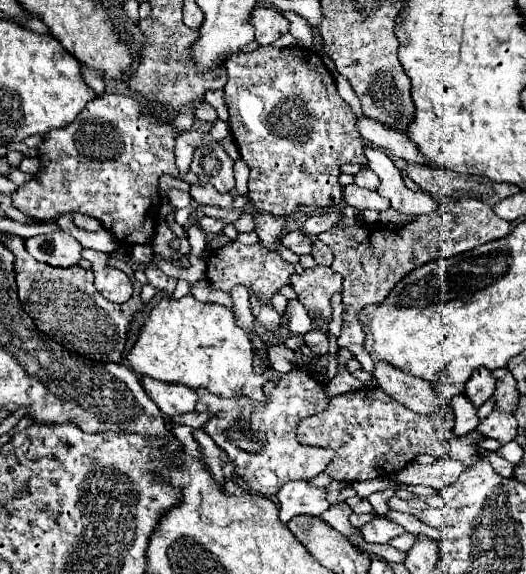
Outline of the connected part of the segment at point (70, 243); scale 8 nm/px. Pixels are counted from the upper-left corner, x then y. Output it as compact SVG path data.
M64 231L30 237L26 239L24 245L34 259L52 267L62 267L62 269L74 267L82 259L80 255L82 245L70 233L64 233Z

